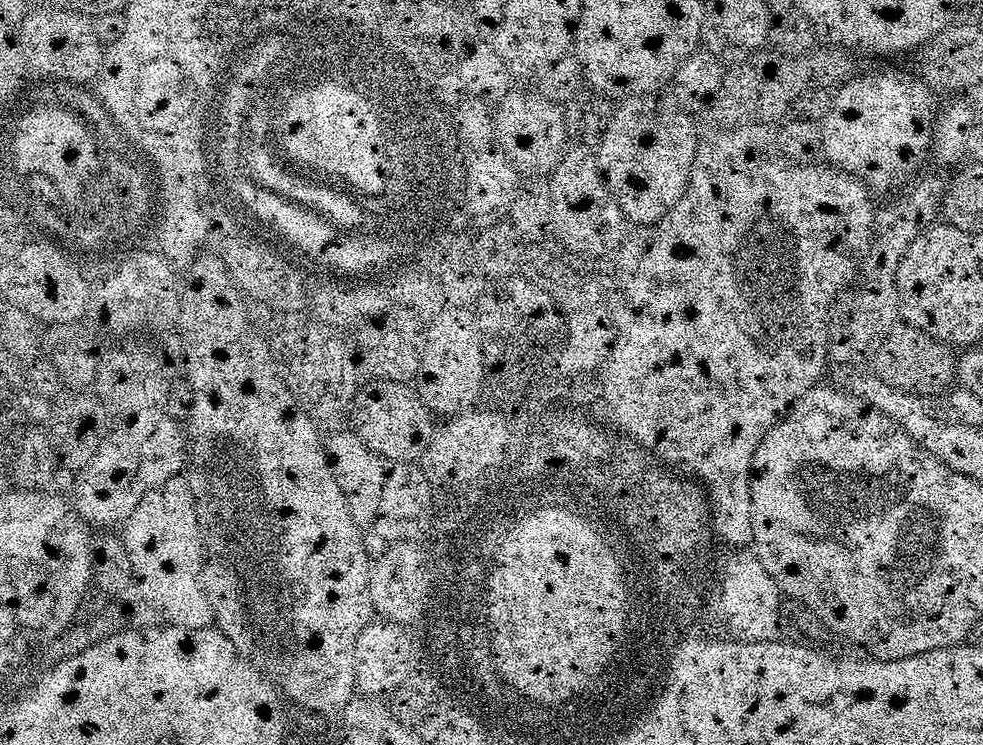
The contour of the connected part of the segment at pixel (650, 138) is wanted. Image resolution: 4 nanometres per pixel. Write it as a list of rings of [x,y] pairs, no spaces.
[[[655,95],[629,96],[621,99],[612,109],[612,117],[595,149],[604,184],[618,202],[625,221],[632,226],[658,222],[682,198],[688,185],[690,170],[694,166],[694,154],[698,143],[696,128],[687,111],[677,110],[671,103],[660,105]]]

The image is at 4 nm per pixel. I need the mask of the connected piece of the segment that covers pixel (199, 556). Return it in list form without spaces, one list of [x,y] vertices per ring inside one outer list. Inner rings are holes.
[[[172,476],[163,487],[148,491],[124,520],[120,535],[129,553],[136,591],[158,612],[164,624],[180,629],[202,629],[213,625],[213,608],[205,588],[204,540],[193,492],[185,477]]]

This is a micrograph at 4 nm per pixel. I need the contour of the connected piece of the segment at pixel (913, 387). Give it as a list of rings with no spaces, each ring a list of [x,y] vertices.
[[[897,322],[882,338],[878,350],[871,357],[870,364],[874,374],[886,382],[886,386],[894,386],[894,390],[909,392],[915,396],[939,397],[953,387],[956,379],[957,357],[949,345],[930,338],[930,334],[922,334],[914,326]]]

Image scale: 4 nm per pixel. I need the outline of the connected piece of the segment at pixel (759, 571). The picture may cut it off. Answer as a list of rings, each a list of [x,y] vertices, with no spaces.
[[[738,550],[726,562],[720,586],[721,617],[729,635],[740,641],[774,641],[781,637],[778,630],[778,606],[782,593],[755,551]]]

